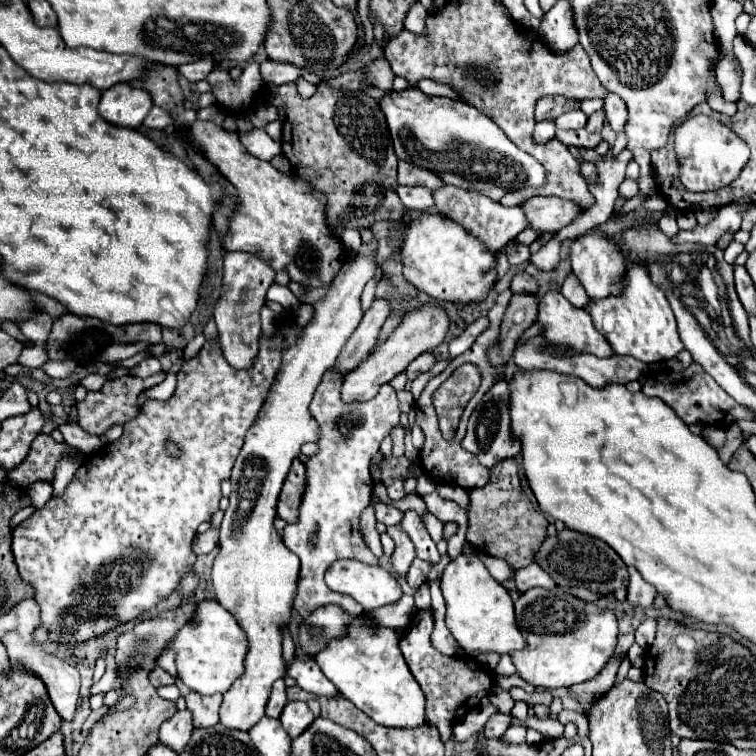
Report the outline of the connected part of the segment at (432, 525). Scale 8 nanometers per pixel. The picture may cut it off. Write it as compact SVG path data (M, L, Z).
M425 512L425 514L421 514L421 520L423 520L423 524L425 524L425 528L427 528L427 532L429 532L429 536L433 538L433 540L441 540L443 538L443 522L441 520L437 520L433 514L429 514L429 512Z

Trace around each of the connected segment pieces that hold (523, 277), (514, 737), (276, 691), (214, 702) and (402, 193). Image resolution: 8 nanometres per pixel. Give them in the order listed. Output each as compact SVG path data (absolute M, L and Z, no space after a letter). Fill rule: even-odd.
M519 272L513 280L511 280L511 290L513 294L535 294L539 292L539 284L533 276L529 276L527 272Z
M511 726L511 728L505 732L503 740L505 740L505 742L513 742L513 744L523 744L523 742L525 742L525 732L527 732L525 726Z
M277 680L271 688L271 696L269 696L269 702L267 702L267 710L265 710L265 716L269 718L279 718L283 708L285 708L287 700L285 700L285 682L283 680Z
M197 692L187 694L187 710L193 714L195 728L209 728L219 722L217 712L221 706L221 698L223 696L201 696Z
M399 186L397 194L401 198L401 202L409 208L409 210L417 210L417 212L425 212L429 208L435 206L433 202L433 194L427 188L421 186Z

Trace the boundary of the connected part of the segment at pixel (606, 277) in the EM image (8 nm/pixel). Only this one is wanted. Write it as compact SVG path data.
M595 232L587 238L581 238L573 244L571 248L571 266L575 276L579 278L579 282L583 284L585 292L589 298L599 300L599 298L607 298L607 296L617 296L623 290L623 278L625 278L625 258L619 252L617 244L613 244L613 240L601 232Z

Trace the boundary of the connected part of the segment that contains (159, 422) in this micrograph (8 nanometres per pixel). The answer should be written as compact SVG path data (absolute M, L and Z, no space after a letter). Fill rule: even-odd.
M293 316L283 318L273 338L259 340L259 356L249 370L231 368L221 354L219 340L205 342L203 350L193 360L183 362L177 374L177 388L167 402L147 402L141 412L125 424L119 440L103 446L91 460L83 460L63 494L51 496L43 508L13 530L13 554L19 574L37 592L35 600L41 606L41 624L49 628L51 640L85 642L97 638L117 624L131 622L141 612L151 610L177 588L181 576L195 564L191 544L197 536L197 526L209 522L219 510L221 480L229 478L245 432L251 428L265 402L281 364L281 352L289 348L299 334ZM165 440L177 442L183 454L179 458L167 456Z

